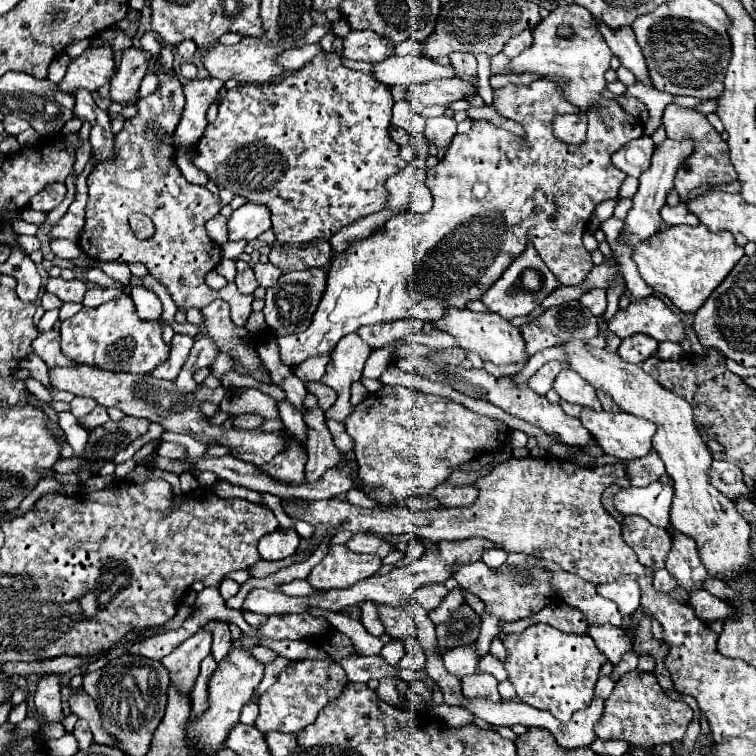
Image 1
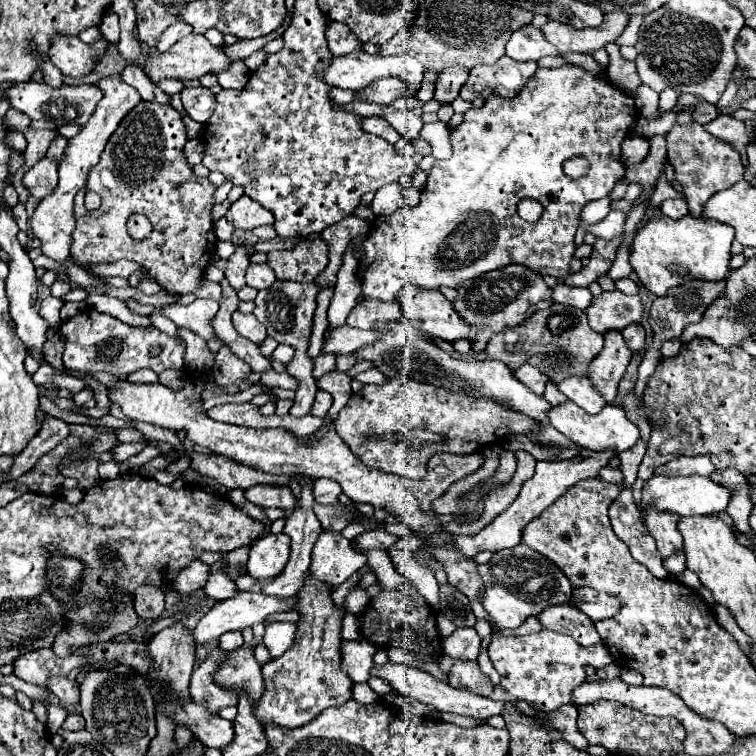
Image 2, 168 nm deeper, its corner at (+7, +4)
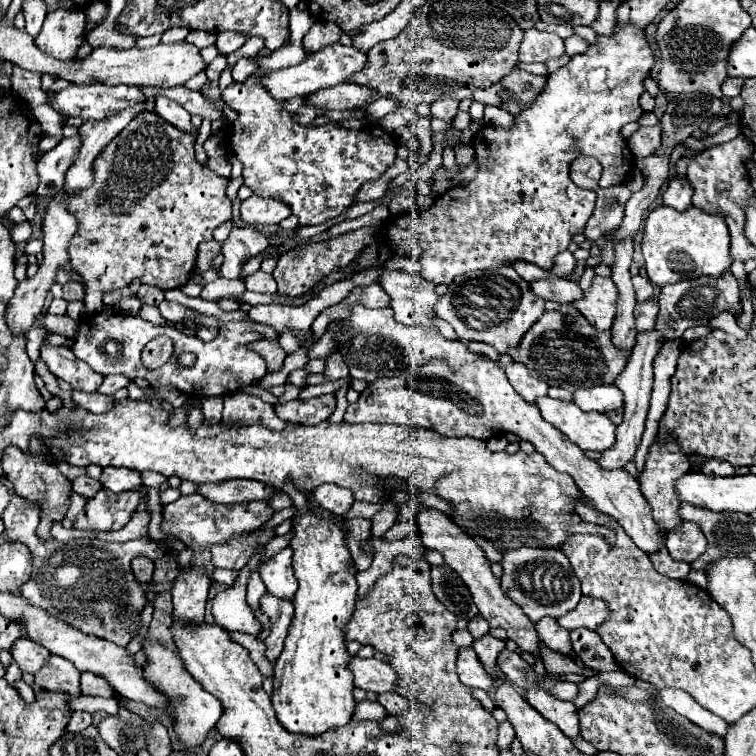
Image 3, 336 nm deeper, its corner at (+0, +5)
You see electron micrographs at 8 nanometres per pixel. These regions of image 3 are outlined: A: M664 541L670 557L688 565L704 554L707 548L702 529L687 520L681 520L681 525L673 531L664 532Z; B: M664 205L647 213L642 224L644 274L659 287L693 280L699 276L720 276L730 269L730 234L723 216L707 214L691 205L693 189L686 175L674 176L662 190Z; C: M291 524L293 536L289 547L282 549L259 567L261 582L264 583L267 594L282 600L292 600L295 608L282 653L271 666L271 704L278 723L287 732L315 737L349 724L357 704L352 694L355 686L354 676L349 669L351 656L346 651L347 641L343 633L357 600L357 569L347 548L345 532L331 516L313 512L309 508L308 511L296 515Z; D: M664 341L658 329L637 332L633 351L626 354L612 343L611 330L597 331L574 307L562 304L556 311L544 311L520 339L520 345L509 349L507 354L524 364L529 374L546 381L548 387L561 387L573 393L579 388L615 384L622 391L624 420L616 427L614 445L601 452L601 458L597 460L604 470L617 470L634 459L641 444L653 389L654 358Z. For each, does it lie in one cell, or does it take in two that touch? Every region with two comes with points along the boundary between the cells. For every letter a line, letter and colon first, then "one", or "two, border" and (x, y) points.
A: one
B: two, border (664, 205), (670, 205), (680, 211), (691, 206)
C: two, border (289, 546), (292, 551), (292, 566), (297, 581), (297, 589), (292, 600)
D: two, border (628, 354), (625, 365), (614, 380), (615, 383)

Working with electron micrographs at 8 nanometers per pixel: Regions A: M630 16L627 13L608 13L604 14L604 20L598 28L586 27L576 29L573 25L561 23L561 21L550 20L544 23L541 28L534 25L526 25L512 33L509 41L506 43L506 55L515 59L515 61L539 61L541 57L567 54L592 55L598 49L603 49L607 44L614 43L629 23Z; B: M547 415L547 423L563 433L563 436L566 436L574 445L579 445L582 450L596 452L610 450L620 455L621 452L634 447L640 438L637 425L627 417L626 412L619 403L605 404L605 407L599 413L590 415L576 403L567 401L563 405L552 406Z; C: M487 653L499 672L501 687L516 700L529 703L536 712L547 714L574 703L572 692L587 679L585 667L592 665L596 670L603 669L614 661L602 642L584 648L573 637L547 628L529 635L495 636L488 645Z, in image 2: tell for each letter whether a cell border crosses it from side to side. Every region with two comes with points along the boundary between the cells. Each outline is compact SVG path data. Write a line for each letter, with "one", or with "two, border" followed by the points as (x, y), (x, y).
A: two, border (540, 28), (539, 30), (542, 35), (558, 53)
B: one
C: one

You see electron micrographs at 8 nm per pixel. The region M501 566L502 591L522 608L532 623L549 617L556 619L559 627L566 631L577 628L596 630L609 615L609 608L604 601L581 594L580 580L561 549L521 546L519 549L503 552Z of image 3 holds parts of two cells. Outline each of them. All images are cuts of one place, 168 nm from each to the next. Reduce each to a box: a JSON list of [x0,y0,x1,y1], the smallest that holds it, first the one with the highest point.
[[501,546,583,623],[556,596,609,631]]

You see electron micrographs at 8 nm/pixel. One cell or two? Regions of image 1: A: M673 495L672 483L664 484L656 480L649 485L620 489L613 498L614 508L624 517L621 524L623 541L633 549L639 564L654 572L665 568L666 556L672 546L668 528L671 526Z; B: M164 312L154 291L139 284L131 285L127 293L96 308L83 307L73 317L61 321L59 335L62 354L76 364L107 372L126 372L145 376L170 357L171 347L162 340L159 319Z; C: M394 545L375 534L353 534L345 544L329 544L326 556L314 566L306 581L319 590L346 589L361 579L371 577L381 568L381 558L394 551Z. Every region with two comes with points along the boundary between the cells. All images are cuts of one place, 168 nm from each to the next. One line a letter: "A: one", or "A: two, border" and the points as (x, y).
A: two, border (623, 516), (626, 514), (638, 514), (650, 523), (667, 529)
B: two, border (127, 292), (139, 316), (146, 320), (158, 320)
C: two, border (344, 544), (355, 552), (372, 553), (380, 558)

